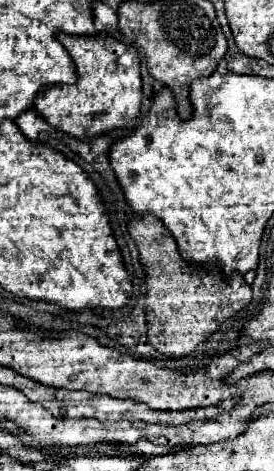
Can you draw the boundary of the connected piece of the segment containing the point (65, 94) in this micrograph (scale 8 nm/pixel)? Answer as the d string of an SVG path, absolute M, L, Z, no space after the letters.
M57 34L57 38L71 54L79 80L71 86L59 84L43 88L35 98L35 110L41 114L41 118L49 126L79 140L87 140L105 130L123 128L135 122L143 100L137 52L113 38L101 36L79 38L69 34Z

